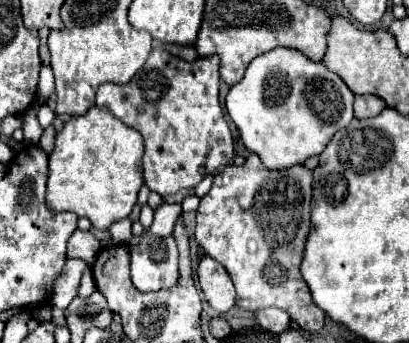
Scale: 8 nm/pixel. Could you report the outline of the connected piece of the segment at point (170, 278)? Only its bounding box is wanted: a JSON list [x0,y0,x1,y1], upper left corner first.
[130,237,178,291]

